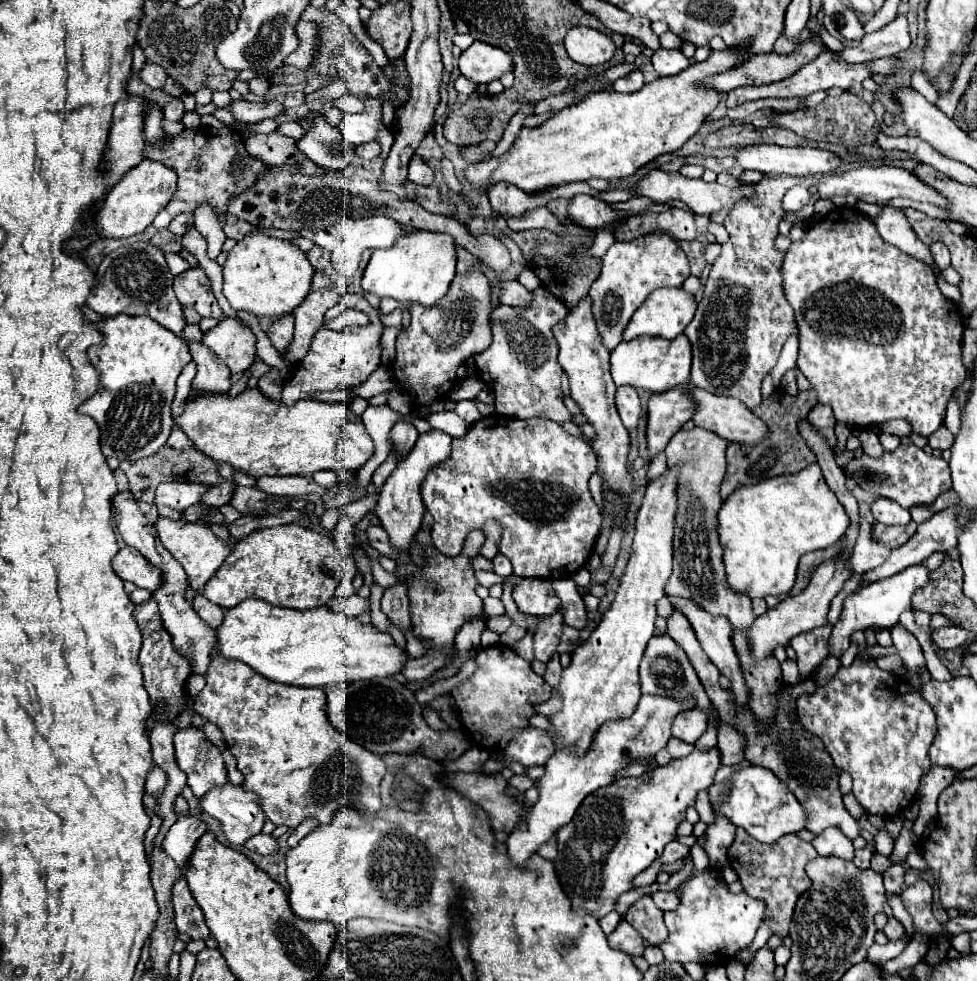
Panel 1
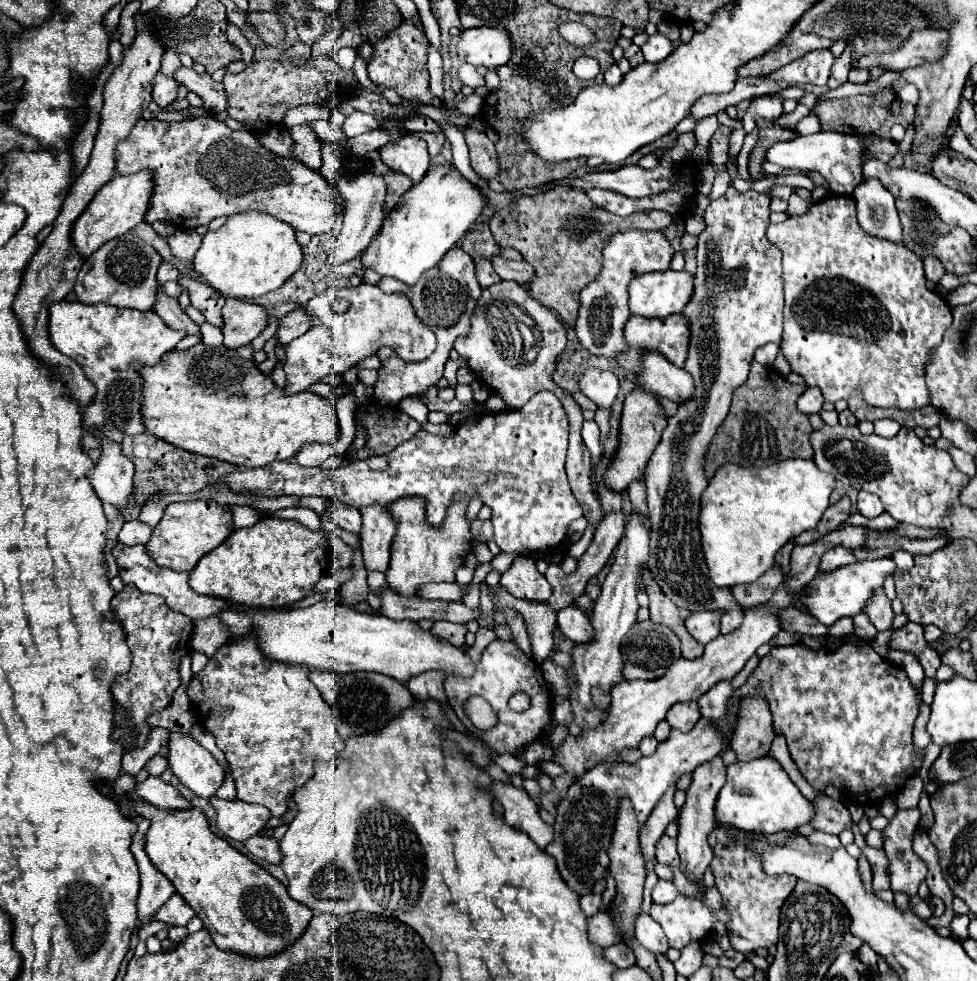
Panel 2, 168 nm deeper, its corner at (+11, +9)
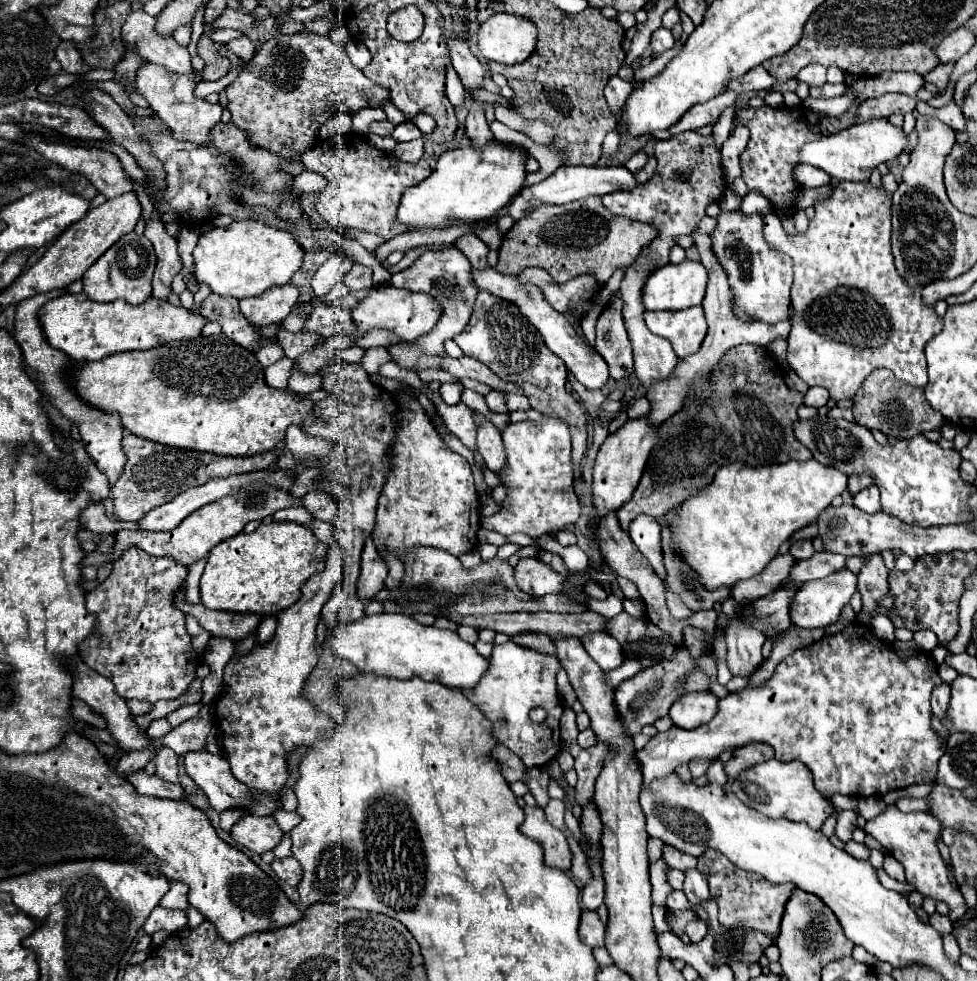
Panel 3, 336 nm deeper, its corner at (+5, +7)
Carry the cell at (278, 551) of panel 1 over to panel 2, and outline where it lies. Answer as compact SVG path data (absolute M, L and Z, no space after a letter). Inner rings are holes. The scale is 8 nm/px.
M266 517L248 529L236 529L220 547L206 553L196 569L190 573L190 587L198 595L220 597L236 605L280 609L294 601L300 601L318 583L328 565L328 537L324 531L312 531L298 521Z

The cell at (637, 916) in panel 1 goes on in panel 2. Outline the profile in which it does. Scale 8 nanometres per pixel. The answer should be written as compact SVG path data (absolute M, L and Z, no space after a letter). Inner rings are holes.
M640 913L636 919L636 939L642 947L646 947L654 955L666 955L668 951L668 941L664 941L664 931L648 913Z

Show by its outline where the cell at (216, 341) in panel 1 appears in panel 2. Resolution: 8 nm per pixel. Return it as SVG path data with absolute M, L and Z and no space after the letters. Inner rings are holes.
M226 299L222 313L224 313L224 327L222 327L224 345L230 349L248 345L268 325L266 309L262 305L256 305L254 301Z

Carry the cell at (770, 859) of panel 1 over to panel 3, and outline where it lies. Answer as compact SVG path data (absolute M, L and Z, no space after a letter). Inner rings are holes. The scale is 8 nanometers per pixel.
M706 851L702 857L698 857L698 869L702 873L708 873L708 883L710 883L710 895L718 899L720 915L718 921L722 927L728 931L732 929L752 929L768 935L772 941L778 939L778 929L780 921L784 915L784 907L794 891L794 883L782 883L782 885L772 885L758 873L742 871L730 859L726 859L720 851Z

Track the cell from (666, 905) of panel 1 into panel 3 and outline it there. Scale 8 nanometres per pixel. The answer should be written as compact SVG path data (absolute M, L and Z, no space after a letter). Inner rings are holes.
M672 891L668 895L668 899L666 899L666 907L670 911L676 911L676 909L690 909L692 905L688 903L688 899L686 899L686 895L682 891Z

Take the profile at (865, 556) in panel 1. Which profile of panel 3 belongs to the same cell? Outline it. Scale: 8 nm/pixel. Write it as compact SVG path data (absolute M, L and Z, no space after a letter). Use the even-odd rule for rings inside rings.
M822 551L822 553L814 553L810 559L798 561L792 567L790 577L796 579L798 583L806 583L806 581L814 581L814 579L822 579L826 575L832 575L834 571L840 571L844 567L846 567L844 555Z

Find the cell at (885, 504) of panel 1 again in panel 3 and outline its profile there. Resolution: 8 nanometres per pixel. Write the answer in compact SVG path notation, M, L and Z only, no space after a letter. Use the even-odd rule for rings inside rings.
M870 485L870 487L862 489L854 497L854 505L858 509L862 509L864 513L878 513L880 511L880 493L878 493L878 487Z

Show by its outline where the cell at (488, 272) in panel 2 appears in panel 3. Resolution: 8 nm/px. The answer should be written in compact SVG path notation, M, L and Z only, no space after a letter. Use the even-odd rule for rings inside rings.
M464 235L464 237L460 237L460 239L456 241L456 247L464 251L464 255L470 259L472 267L476 267L476 269L488 269L488 267L490 267L488 261L486 261L490 249L488 249L488 245L486 245L482 239L478 239L476 235Z

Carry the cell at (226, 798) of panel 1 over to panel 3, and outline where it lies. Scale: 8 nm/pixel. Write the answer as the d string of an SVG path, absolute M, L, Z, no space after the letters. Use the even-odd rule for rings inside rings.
M244 815L234 827L230 829L230 835L236 843L244 845L246 849L254 853L264 853L274 849L282 839L282 829L278 831L278 823L272 815L260 817L260 815Z

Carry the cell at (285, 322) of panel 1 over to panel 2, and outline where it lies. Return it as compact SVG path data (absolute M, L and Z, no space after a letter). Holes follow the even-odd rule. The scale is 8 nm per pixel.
M296 309L280 319L276 337L280 339L280 343L290 343L292 339L300 337L304 331L310 329L310 321L312 321L312 315L308 315L304 309Z

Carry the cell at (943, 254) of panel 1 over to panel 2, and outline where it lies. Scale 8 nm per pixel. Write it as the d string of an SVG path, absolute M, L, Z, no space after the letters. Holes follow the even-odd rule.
M926 257L924 259L924 275L928 281L932 283L938 283L940 277L944 275L944 267L940 261L936 261L936 257Z

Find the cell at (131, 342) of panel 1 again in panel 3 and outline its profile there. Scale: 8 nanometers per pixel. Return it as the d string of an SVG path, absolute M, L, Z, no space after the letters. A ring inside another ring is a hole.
M66 293L40 307L38 319L44 335L54 349L64 351L78 363L92 363L114 353L146 351L170 341L194 339L200 335L206 319L200 313L192 313L182 307L174 307L162 299L146 299L146 303L134 307L126 301L94 303L84 293Z

